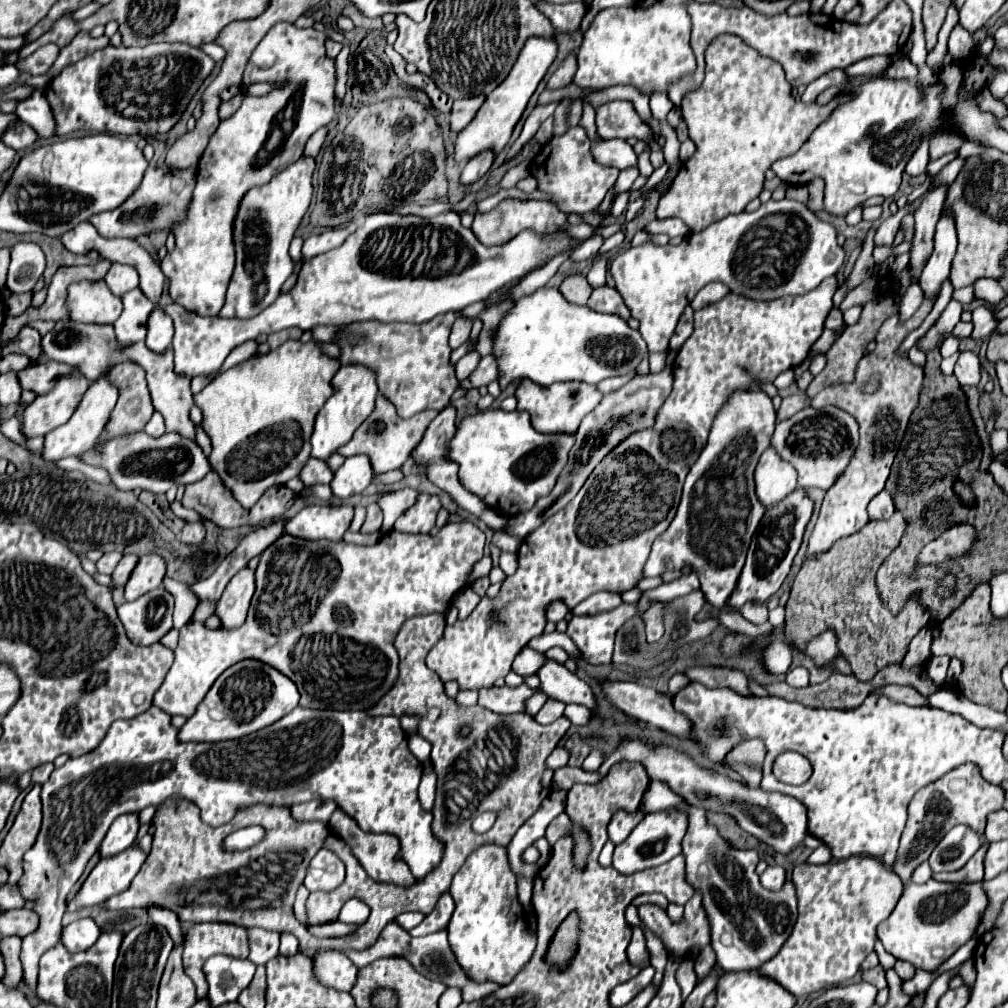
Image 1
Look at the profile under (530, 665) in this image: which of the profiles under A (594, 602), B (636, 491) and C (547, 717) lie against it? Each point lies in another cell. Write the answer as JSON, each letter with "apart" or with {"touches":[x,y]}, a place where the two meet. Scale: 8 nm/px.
{"A":"apart","B":{"touches":[516,655]},"C":"apart"}

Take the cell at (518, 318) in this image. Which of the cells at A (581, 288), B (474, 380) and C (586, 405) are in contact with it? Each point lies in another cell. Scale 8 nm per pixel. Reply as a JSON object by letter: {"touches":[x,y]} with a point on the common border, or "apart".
{"A":{"touches":[567,300]},"B":{"touches":[495,366]},"C":{"touches":[557,381]}}

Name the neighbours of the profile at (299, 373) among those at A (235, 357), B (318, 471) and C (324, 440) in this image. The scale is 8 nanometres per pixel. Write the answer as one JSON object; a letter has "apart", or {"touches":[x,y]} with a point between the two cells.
{"A":{"touches":[238,363]},"B":{"touches":[303,466]},"C":{"touches":[321,407]}}

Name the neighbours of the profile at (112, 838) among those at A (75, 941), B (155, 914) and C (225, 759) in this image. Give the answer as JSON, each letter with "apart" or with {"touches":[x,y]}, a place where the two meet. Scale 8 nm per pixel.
{"A":"apart","B":"apart","C":{"touches":[112,823]}}

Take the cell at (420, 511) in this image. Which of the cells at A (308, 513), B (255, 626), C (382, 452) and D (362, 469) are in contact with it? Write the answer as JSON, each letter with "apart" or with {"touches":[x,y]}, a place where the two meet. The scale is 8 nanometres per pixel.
{"A":"apart","B":{"touches":[409,532]},"C":"apart","D":"apart"}

